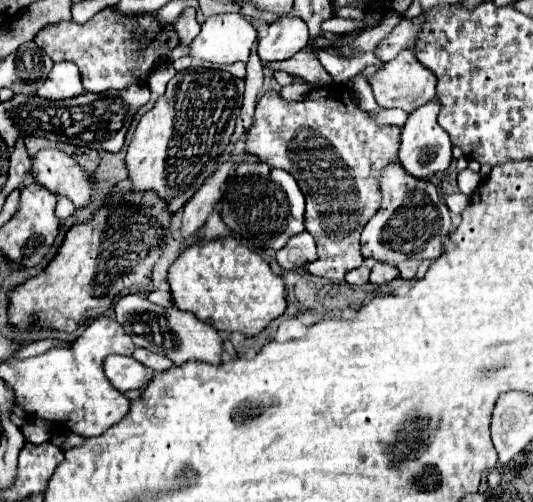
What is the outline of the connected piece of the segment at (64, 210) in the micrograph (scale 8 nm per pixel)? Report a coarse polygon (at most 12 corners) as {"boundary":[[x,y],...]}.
{"boundary":[[66,196],[58,198],[56,216],[64,224],[74,212]]}

